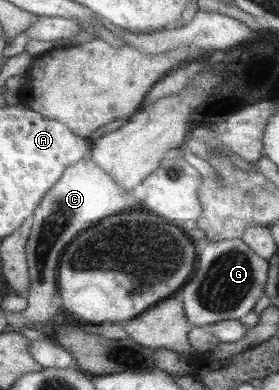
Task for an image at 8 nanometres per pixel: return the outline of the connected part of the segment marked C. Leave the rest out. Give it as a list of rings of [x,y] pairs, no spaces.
[[[87,153],[79,161],[65,168],[63,176],[41,199],[32,216],[32,229],[26,246],[31,290],[27,295],[27,309],[23,309],[19,313],[27,322],[33,322],[30,329],[42,334],[52,335],[53,332],[46,330],[45,326],[51,318],[62,311],[57,290],[57,270],[65,245],[81,231],[89,229],[91,225],[97,225],[101,219],[105,219],[105,215],[107,217],[117,215],[125,209],[145,209],[143,203],[135,201],[132,192],[119,187],[111,175],[107,175],[99,164],[88,158],[89,154],[91,153]]]

